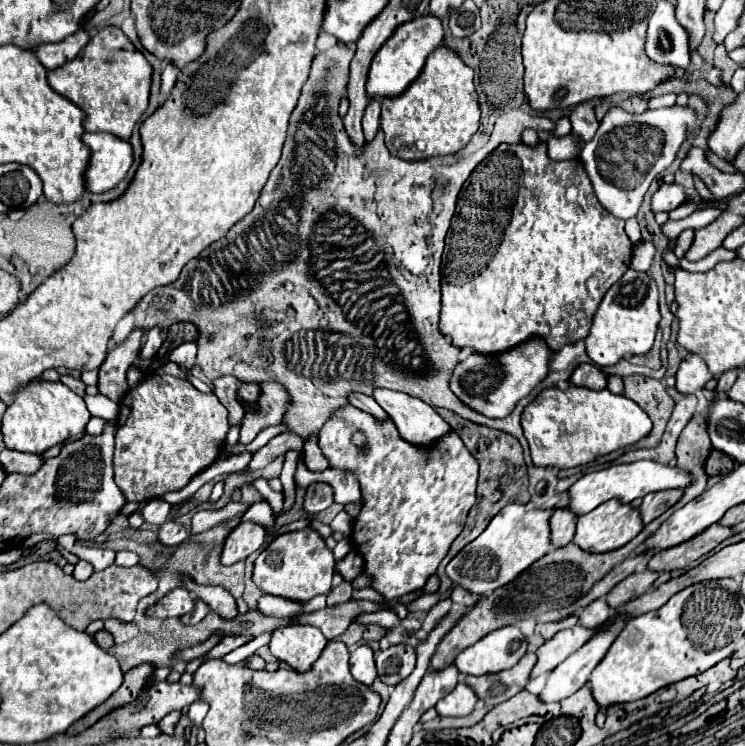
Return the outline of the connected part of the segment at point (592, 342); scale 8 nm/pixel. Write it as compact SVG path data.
M629 267L623 277L605 293L593 317L591 331L585 339L587 355L597 365L613 365L627 353L645 355L655 341L659 321L659 291L655 279L647 271L635 271L633 267Z

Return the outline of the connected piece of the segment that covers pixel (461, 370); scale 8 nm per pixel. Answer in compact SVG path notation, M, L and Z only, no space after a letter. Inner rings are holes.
M533 335L525 343L507 349L505 353L495 355L477 355L471 353L465 361L461 361L451 375L451 391L475 411L487 417L507 417L515 409L517 401L527 397L549 373L549 359L553 351L547 343Z

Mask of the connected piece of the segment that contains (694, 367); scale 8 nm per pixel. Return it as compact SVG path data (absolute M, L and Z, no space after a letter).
M691 353L681 361L675 379L677 379L675 389L683 395L689 395L689 393L701 391L705 387L705 383L709 379L713 379L713 375L709 373L709 369L707 369L707 365L703 363L701 357Z

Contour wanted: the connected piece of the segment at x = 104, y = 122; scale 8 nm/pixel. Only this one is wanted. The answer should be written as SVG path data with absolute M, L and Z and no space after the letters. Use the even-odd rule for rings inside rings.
M105 27L91 37L87 47L75 61L49 71L47 81L59 95L73 101L85 113L83 125L89 133L111 133L129 141L135 123L149 105L153 65L119 27Z

